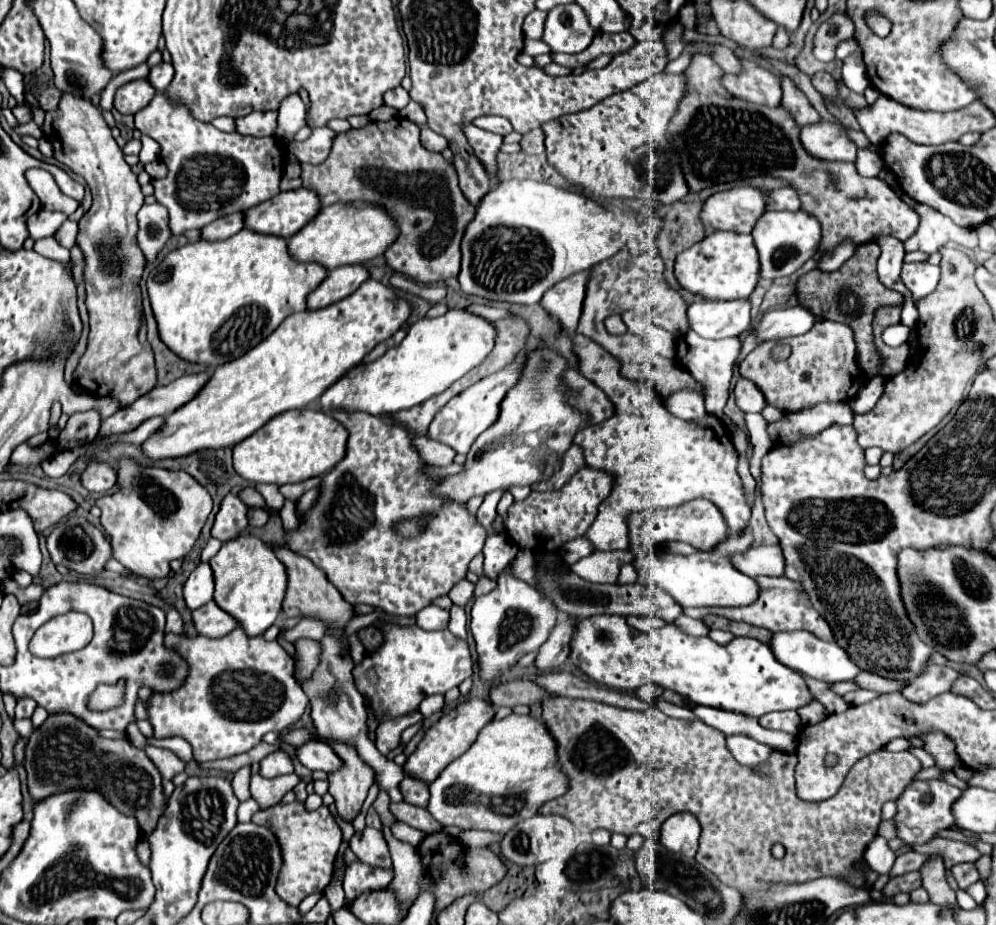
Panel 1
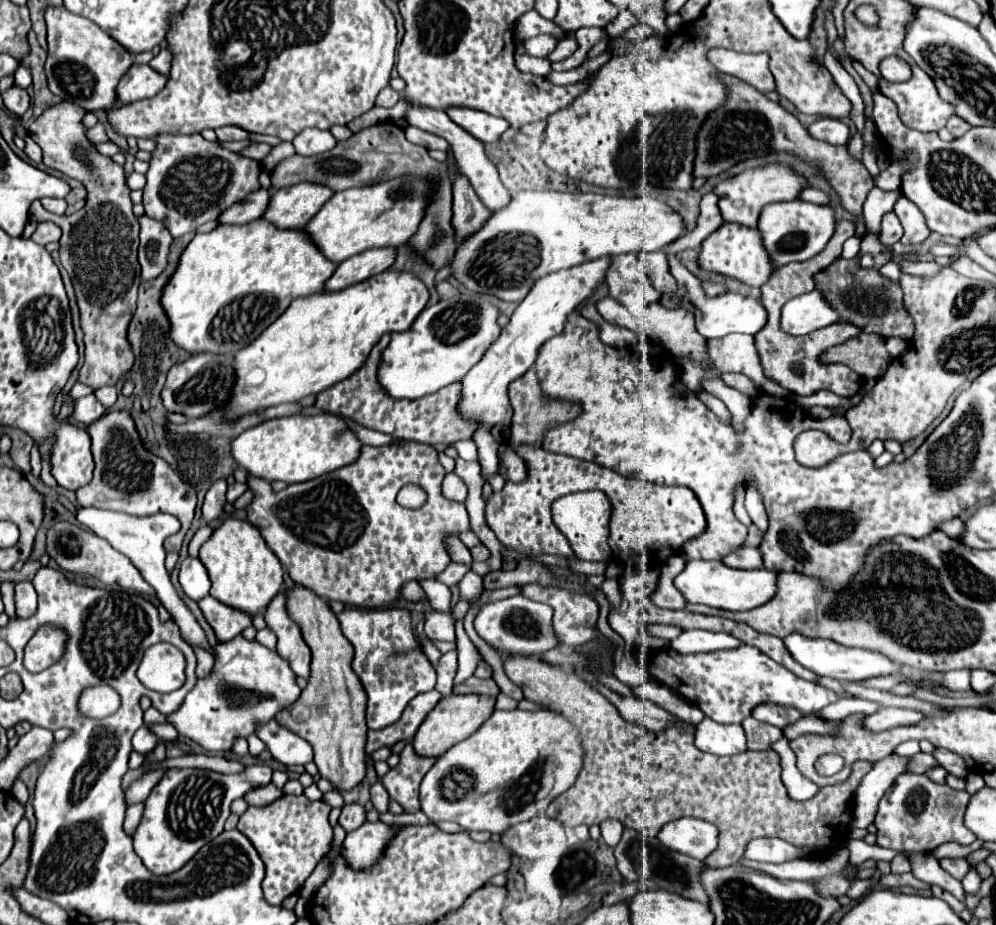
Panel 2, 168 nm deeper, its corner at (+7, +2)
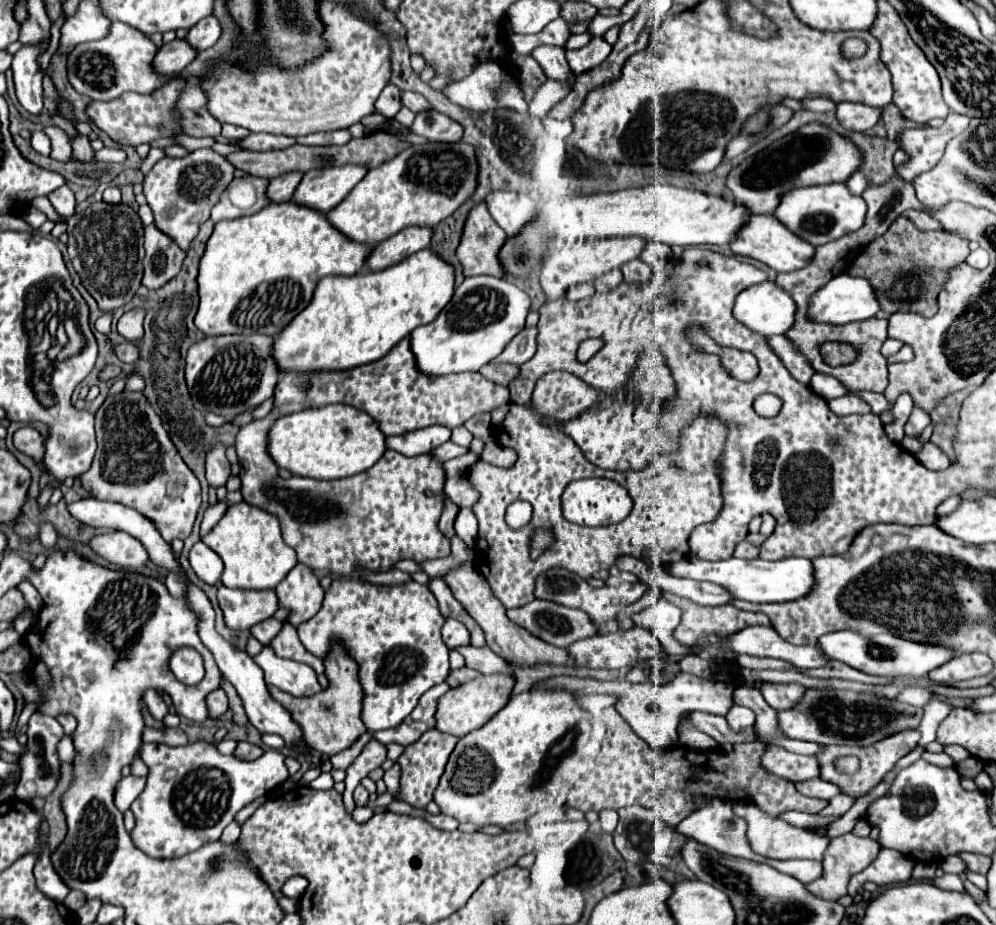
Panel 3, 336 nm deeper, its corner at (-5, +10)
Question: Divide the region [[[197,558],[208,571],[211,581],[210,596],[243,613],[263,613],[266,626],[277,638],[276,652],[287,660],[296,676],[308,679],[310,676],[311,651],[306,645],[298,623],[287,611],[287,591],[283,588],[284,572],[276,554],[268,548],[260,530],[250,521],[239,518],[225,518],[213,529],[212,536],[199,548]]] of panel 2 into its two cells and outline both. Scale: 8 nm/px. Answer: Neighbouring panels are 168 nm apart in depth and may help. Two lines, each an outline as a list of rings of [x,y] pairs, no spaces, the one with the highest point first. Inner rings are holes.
[[[225,518],[213,529],[212,536],[199,548],[197,558],[208,571],[211,581],[210,596],[243,613],[256,615],[265,612],[266,606],[283,589],[284,572],[276,554],[268,548],[260,530],[250,521]]]
[[[283,588],[269,602],[263,612],[266,626],[277,638],[276,652],[287,660],[296,676],[308,679],[310,676],[311,651],[306,645],[298,623],[287,611],[287,591]]]

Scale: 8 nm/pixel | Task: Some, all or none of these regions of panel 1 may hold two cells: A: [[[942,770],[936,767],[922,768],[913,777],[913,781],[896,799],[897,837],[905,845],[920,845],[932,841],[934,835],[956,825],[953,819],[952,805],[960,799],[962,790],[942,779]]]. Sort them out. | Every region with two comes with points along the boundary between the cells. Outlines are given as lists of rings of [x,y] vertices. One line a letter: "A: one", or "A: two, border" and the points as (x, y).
A: two, border (941, 779), (931, 778), (913, 781)

